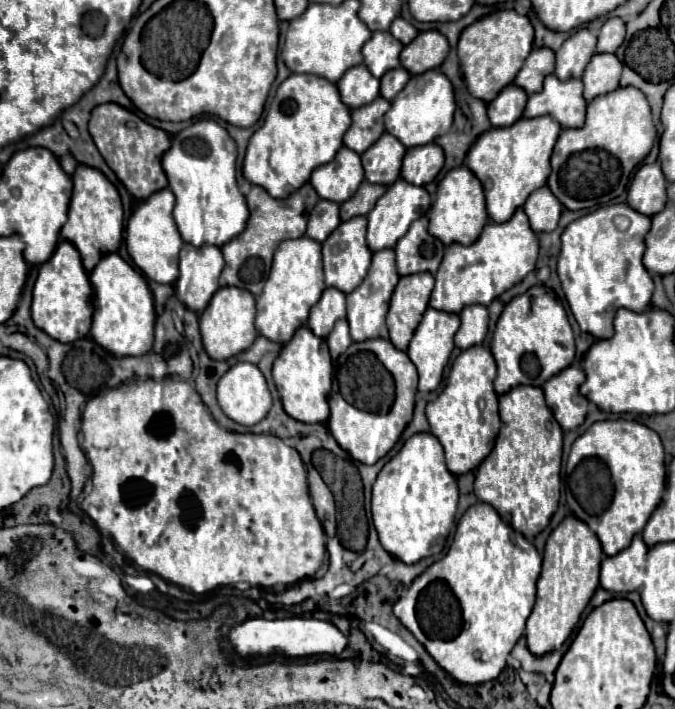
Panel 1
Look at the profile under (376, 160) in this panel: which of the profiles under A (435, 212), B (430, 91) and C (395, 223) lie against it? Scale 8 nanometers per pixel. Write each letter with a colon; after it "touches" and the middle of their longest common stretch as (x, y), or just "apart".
A: apart
B: touches (396, 137)
C: touches (394, 181)

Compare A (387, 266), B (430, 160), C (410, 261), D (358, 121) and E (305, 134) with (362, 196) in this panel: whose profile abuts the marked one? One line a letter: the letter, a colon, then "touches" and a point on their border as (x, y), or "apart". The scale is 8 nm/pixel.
A: apart
B: apart
C: apart
D: apart
E: apart

